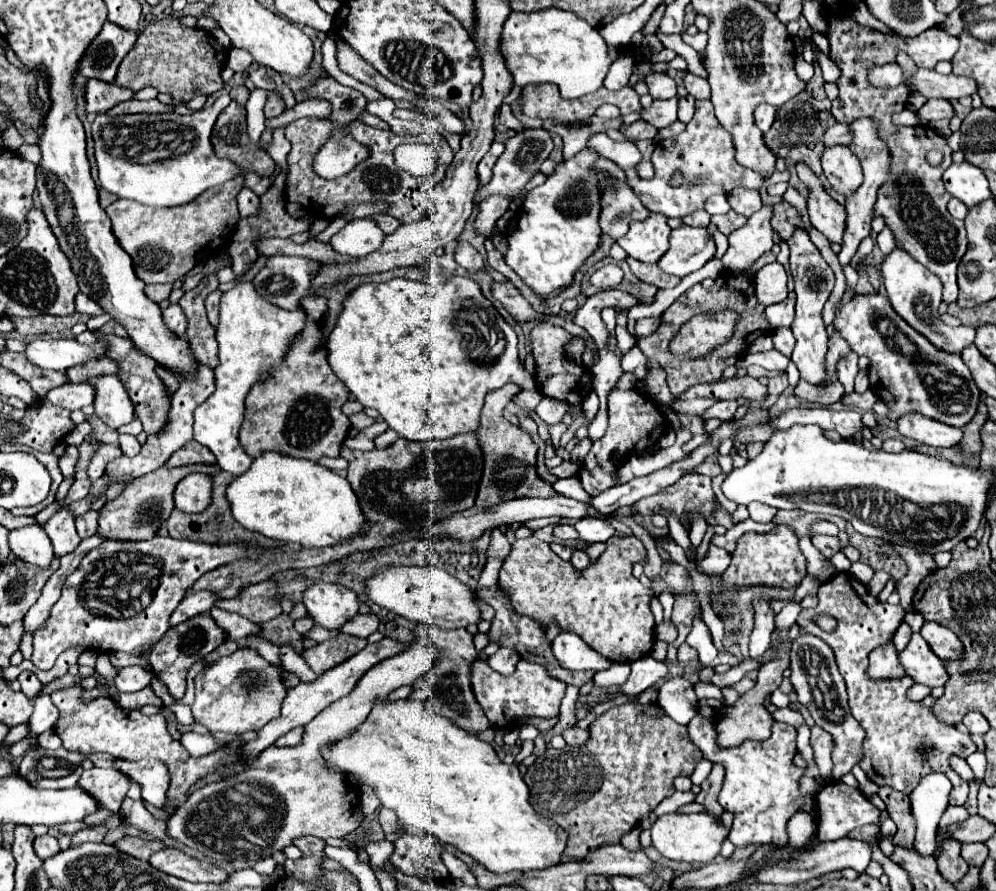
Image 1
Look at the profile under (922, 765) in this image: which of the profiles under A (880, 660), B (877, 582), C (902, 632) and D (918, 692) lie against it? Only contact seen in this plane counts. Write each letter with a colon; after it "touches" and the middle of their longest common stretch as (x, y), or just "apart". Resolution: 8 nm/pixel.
A: touches (867, 665)
B: touches (868, 591)
C: touches (896, 629)
D: touches (908, 698)

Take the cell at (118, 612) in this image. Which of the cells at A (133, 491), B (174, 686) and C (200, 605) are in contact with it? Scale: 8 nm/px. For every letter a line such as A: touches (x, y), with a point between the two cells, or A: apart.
A: touches (132, 539)
B: touches (158, 640)
C: touches (177, 605)

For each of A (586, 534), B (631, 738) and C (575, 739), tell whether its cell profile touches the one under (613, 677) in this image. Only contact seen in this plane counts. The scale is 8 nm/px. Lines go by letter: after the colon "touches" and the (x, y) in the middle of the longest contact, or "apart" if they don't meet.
A: apart
B: apart
C: apart

